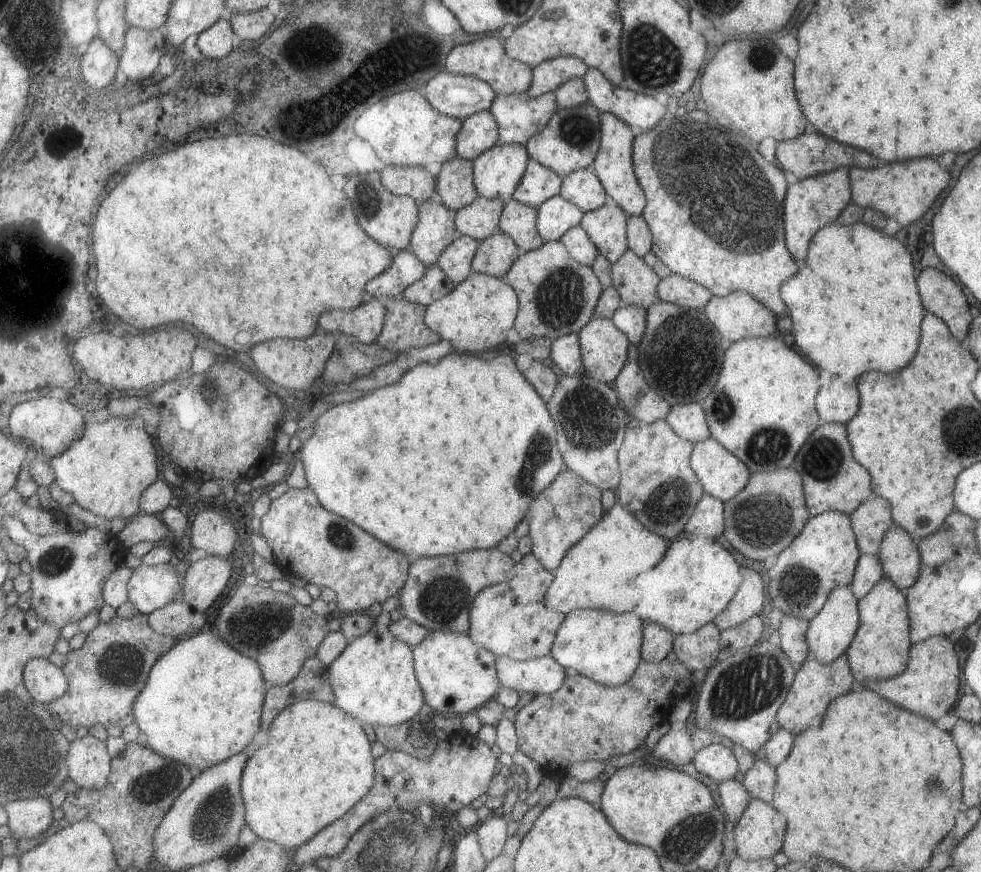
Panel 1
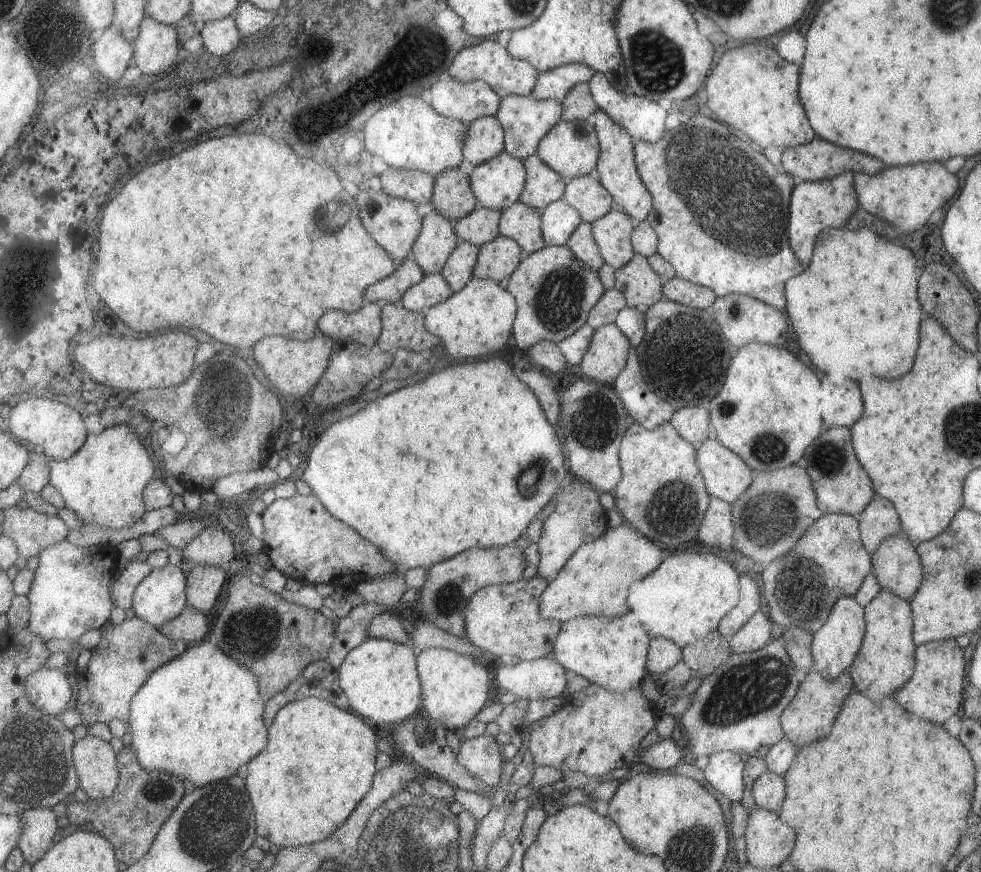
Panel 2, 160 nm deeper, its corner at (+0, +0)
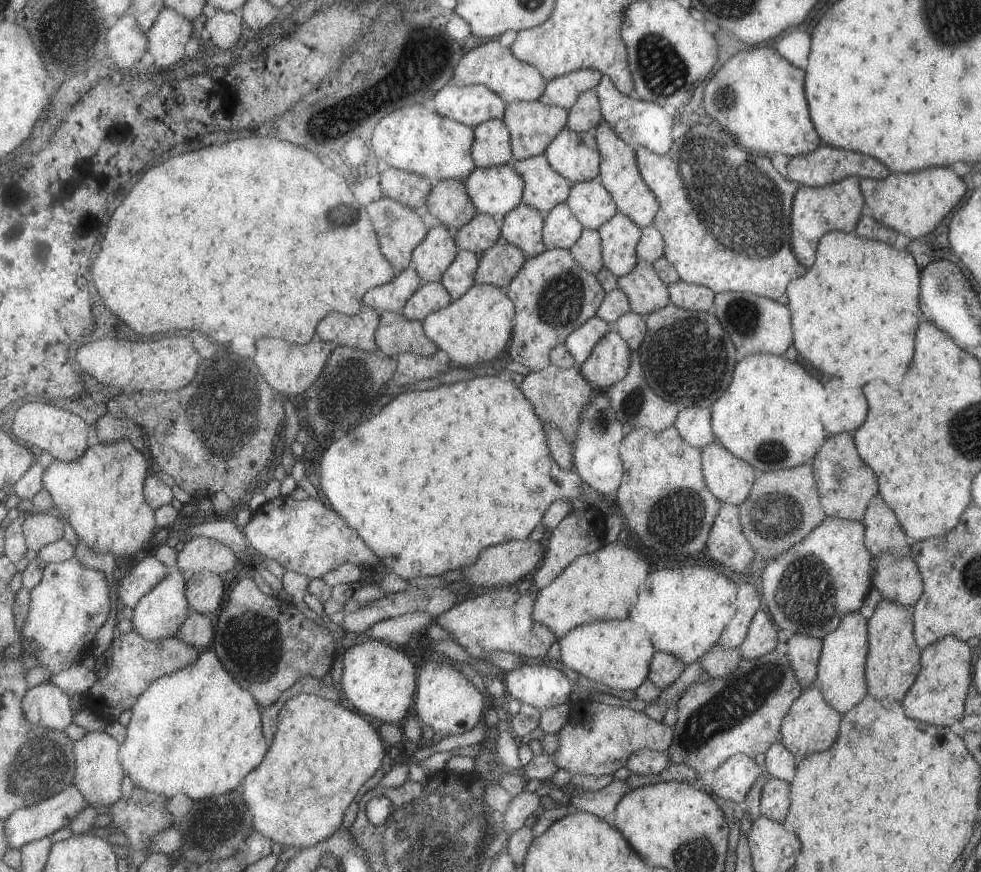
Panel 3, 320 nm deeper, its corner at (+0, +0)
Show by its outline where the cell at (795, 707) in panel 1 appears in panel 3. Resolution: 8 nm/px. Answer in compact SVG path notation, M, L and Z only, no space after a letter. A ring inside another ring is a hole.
M817 684L804 689L802 693L791 703L790 709L782 718L780 724L780 743L796 758L807 756L813 752L827 750L835 738L842 714L831 708L821 696Z

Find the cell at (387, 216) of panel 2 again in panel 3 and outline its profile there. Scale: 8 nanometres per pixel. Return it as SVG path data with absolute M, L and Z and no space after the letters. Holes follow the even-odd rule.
M383 197L376 202L371 202L365 208L371 224L377 233L378 245L385 260L398 273L411 265L412 250L425 238L426 229L421 218L413 209L399 204L390 198Z

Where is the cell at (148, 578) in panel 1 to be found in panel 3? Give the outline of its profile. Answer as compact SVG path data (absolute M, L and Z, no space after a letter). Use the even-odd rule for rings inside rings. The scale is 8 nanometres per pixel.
M172 570L160 583L157 583L140 602L132 608L131 626L146 641L175 637L181 623L190 615L191 608L185 600L185 580L182 572Z

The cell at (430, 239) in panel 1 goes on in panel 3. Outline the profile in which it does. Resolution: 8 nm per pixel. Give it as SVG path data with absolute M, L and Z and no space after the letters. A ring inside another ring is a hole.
M440 224L426 231L425 238L412 250L411 265L423 282L439 283L443 271L453 262L458 251L452 231Z

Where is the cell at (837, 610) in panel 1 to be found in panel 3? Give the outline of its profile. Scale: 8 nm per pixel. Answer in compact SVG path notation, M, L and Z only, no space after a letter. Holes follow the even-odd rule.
M859 611L849 613L833 632L822 638L822 651L816 666L816 684L823 700L842 716L868 694L864 673L868 653L867 623Z

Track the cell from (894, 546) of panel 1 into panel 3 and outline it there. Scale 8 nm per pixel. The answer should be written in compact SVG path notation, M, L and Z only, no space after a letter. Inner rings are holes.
M881 553L876 557L872 557L870 561L873 566L872 577L870 578L872 587L876 588L883 598L893 601L902 607L912 608L921 596L922 578L910 556L901 559L888 553Z

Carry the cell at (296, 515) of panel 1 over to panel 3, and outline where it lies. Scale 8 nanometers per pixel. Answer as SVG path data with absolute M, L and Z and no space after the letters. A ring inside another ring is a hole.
M279 495L266 500L252 511L247 524L241 528L249 548L264 559L275 560L285 571L307 575L310 579L321 577L343 562L362 565L381 573L377 557L365 546L364 540L332 509L326 508L321 501L307 497L306 500L293 499L290 495Z

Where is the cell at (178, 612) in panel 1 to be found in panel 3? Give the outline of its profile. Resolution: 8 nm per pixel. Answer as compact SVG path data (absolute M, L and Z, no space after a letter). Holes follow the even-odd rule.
M191 611L177 629L176 638L182 643L194 646L197 650L210 647L214 633L214 618Z

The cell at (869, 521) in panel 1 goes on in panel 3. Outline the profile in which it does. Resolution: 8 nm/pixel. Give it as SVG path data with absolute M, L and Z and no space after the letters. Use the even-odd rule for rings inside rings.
M877 494L867 503L864 517L864 545L873 557L888 553L895 557L910 556L910 545L893 511Z

